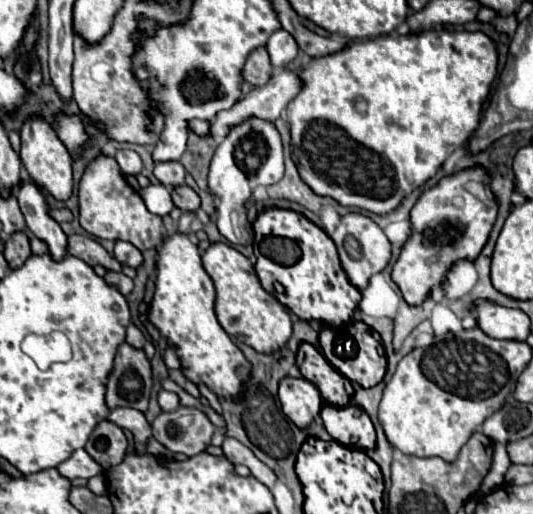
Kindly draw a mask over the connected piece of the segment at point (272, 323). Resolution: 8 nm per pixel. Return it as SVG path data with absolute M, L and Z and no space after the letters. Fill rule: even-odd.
M212 243L202 253L202 263L216 285L216 317L226 333L258 353L274 353L282 349L292 335L292 321L286 307L262 289L254 265L226 243Z

